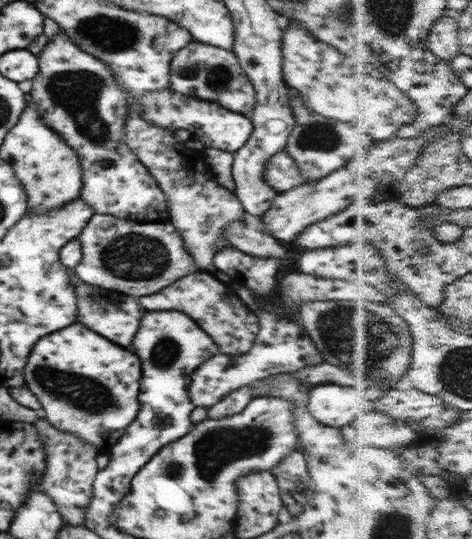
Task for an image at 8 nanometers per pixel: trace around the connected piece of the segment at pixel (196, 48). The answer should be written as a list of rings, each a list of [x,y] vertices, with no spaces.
[[[192,41],[172,57],[169,64],[170,88],[192,99],[216,103],[222,108],[249,116],[256,106],[256,91],[233,51]]]

